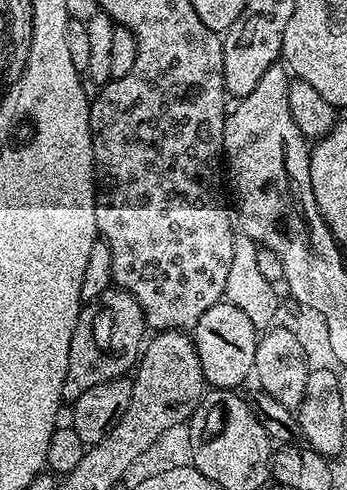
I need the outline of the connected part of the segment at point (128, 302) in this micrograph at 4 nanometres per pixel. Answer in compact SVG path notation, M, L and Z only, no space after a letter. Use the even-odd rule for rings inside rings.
M112 286L99 297L95 310L91 336L95 339L96 346L103 352L73 350L69 354L69 366L63 387L63 399L67 402L74 402L77 398L81 398L81 394L97 386L97 382L117 380L124 374L130 373L136 367L137 357L145 344L143 307L136 302L133 294L129 294L123 288Z

